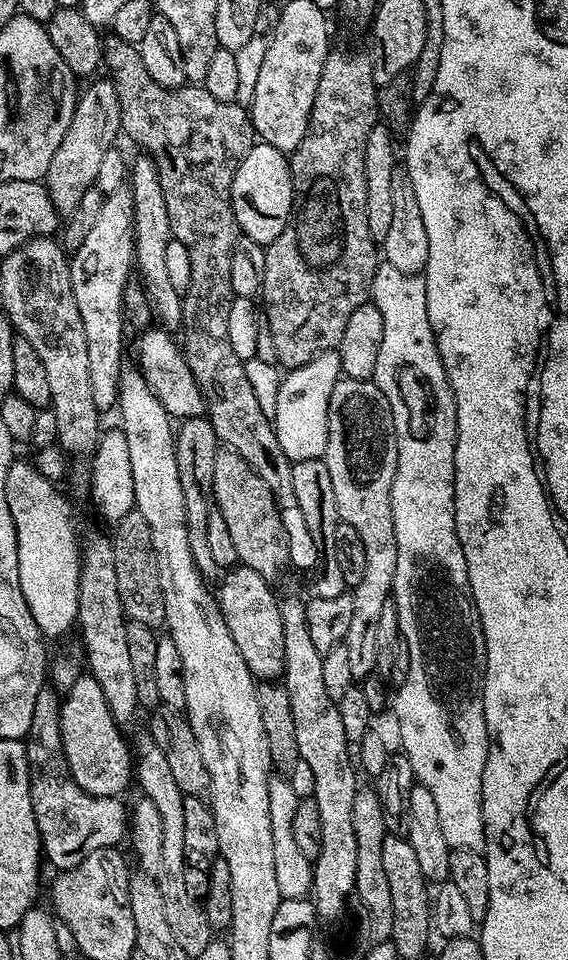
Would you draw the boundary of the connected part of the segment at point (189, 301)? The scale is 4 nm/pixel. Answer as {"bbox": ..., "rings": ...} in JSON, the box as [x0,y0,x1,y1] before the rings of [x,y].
{"bbox":[103,35,317,571],"rings":[[[109,35],[104,40],[103,67],[108,68],[107,75],[118,90],[118,106],[120,107],[120,127],[123,135],[137,140],[143,151],[152,157],[158,170],[158,178],[162,182],[162,195],[166,198],[166,214],[170,214],[170,230],[173,240],[182,242],[190,253],[190,286],[182,298],[183,318],[181,320],[182,351],[187,358],[187,365],[194,374],[195,381],[204,394],[206,417],[213,424],[219,441],[237,452],[247,460],[252,469],[267,484],[280,508],[285,537],[289,543],[289,561],[295,568],[311,571],[317,561],[316,547],[312,536],[308,535],[302,510],[298,507],[298,498],[294,493],[293,461],[285,456],[285,451],[278,443],[275,425],[271,417],[262,411],[258,398],[247,381],[243,360],[230,346],[227,337],[227,323],[230,314],[230,302],[234,298],[230,277],[230,257],[234,254],[234,246],[242,235],[232,209],[232,183],[234,174],[246,158],[257,139],[252,128],[252,117],[245,105],[237,102],[218,102],[214,94],[210,94],[203,86],[185,86],[183,88],[167,88],[154,82],[146,72],[146,65],[140,57],[137,45],[122,42],[117,36]]]}

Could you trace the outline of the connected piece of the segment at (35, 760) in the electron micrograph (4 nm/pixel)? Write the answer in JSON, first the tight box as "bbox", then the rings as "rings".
{"bbox":[23,686,130,870],"rings":[[[51,686],[38,690],[38,698],[34,698],[34,714],[30,717],[30,730],[23,739],[26,762],[30,766],[30,802],[34,806],[34,818],[38,822],[42,856],[47,863],[49,860],[56,870],[78,866],[78,862],[94,854],[94,850],[117,847],[123,836],[125,839],[130,824],[129,809],[126,804],[124,808],[123,799],[120,796],[91,796],[82,790],[82,786],[72,781],[72,775],[68,772],[68,763],[64,757],[60,733],[61,699],[61,693]]]}

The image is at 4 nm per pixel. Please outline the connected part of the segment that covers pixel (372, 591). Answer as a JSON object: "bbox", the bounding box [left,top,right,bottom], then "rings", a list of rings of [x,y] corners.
{"bbox":[322,378,398,682],"rings":[[[342,378],[334,386],[328,403],[328,441],[322,459],[326,470],[330,470],[340,519],[358,530],[366,550],[366,571],[362,582],[351,589],[354,611],[343,640],[350,657],[350,674],[353,681],[360,682],[377,671],[378,617],[391,597],[394,570],[398,570],[398,538],[394,536],[390,506],[398,466],[396,427],[390,402],[386,402],[386,394],[382,394],[375,379]]]}

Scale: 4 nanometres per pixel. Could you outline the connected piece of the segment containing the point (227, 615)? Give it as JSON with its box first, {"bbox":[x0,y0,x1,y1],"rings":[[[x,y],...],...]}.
{"bbox":[218,566,286,682],"rings":[[[233,566],[223,573],[218,599],[220,613],[230,630],[230,636],[246,658],[246,666],[260,682],[272,682],[283,677],[286,662],[286,645],[282,635],[282,610],[278,596],[272,593],[273,585],[258,570]]]}

